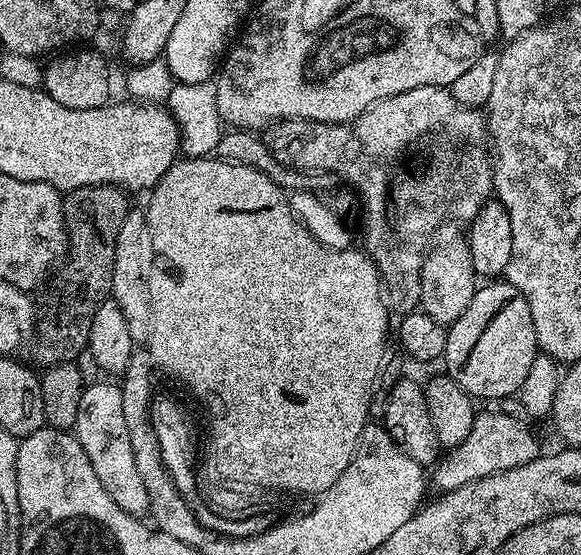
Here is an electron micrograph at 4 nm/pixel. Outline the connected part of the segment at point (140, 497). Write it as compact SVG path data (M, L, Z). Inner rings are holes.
M98 381L84 386L81 393L81 406L77 409L77 421L73 428L75 440L85 449L97 481L105 485L105 493L125 509L125 513L136 517L146 516L149 512L149 493L145 490L145 481L133 458L133 445L129 441L129 428L125 422L125 408L121 397L122 386L115 381Z

